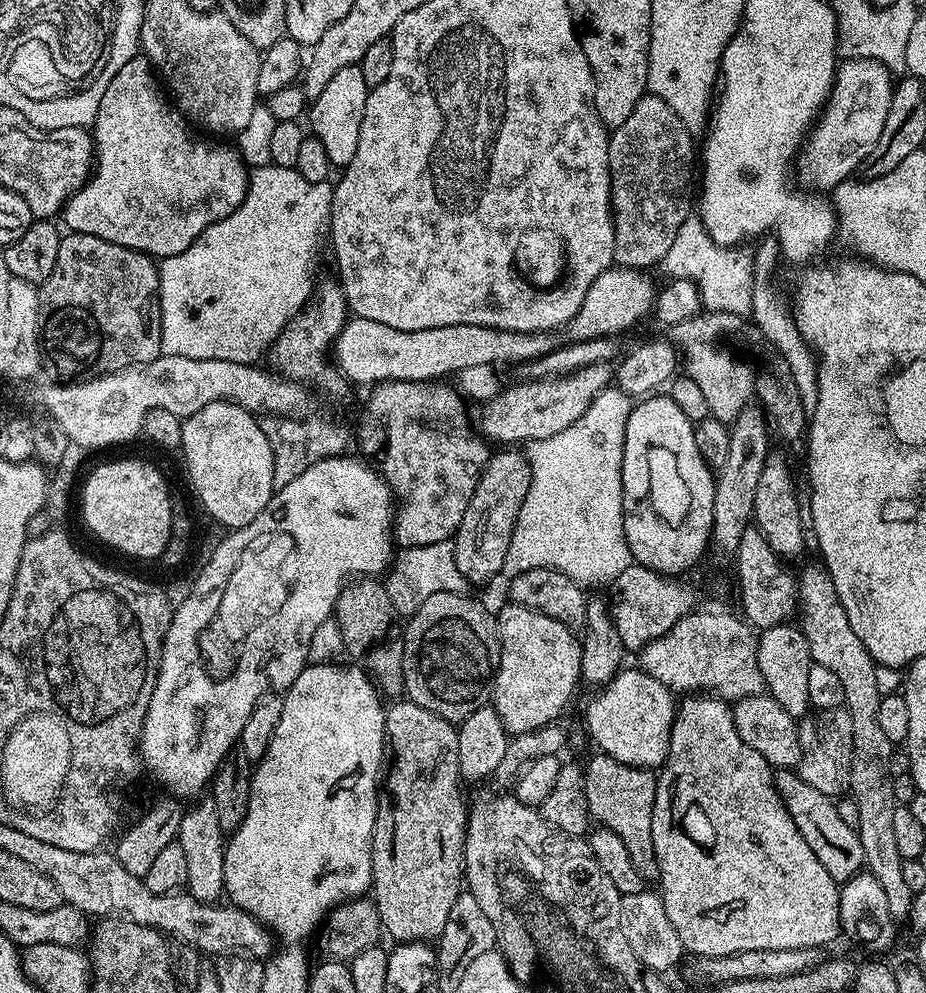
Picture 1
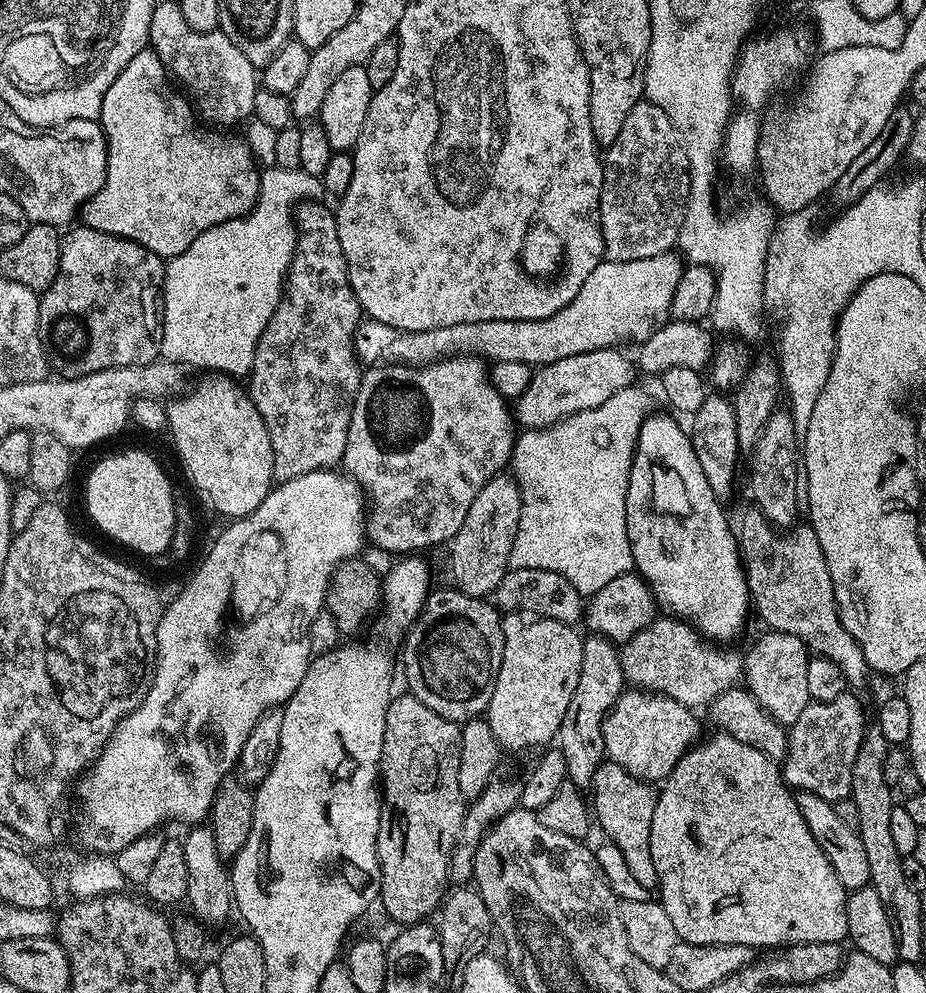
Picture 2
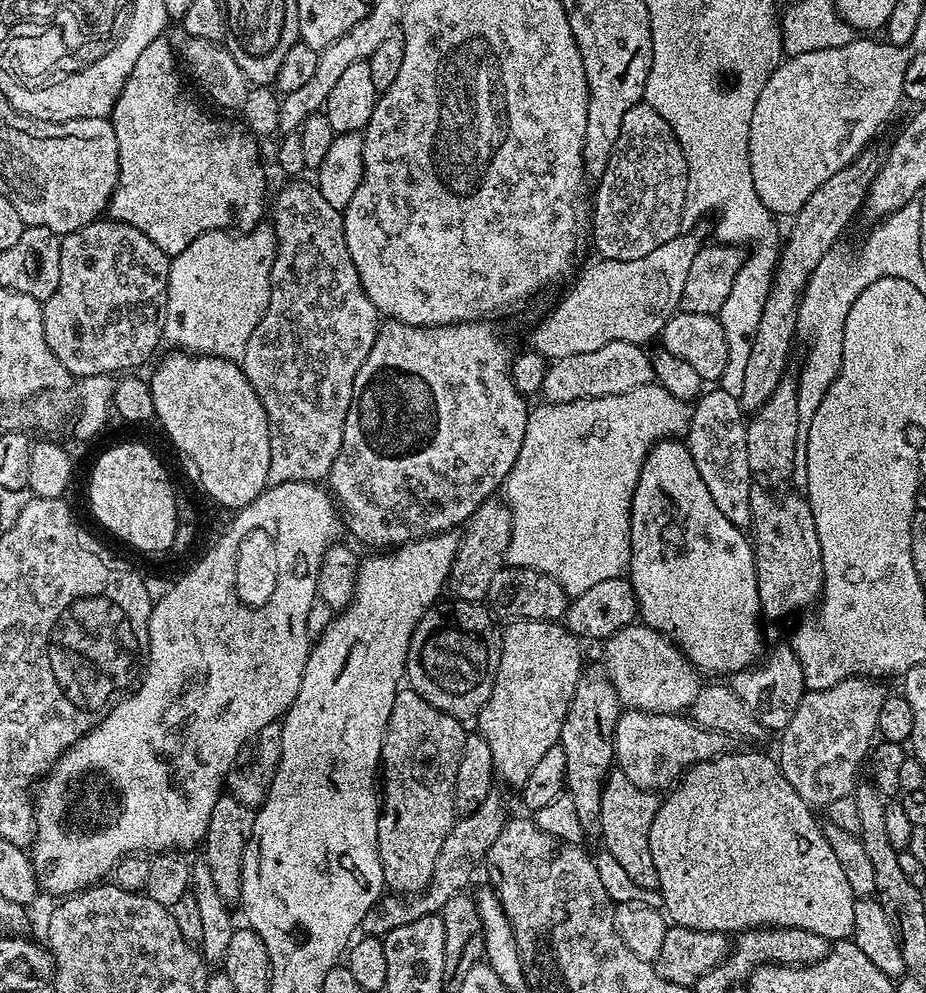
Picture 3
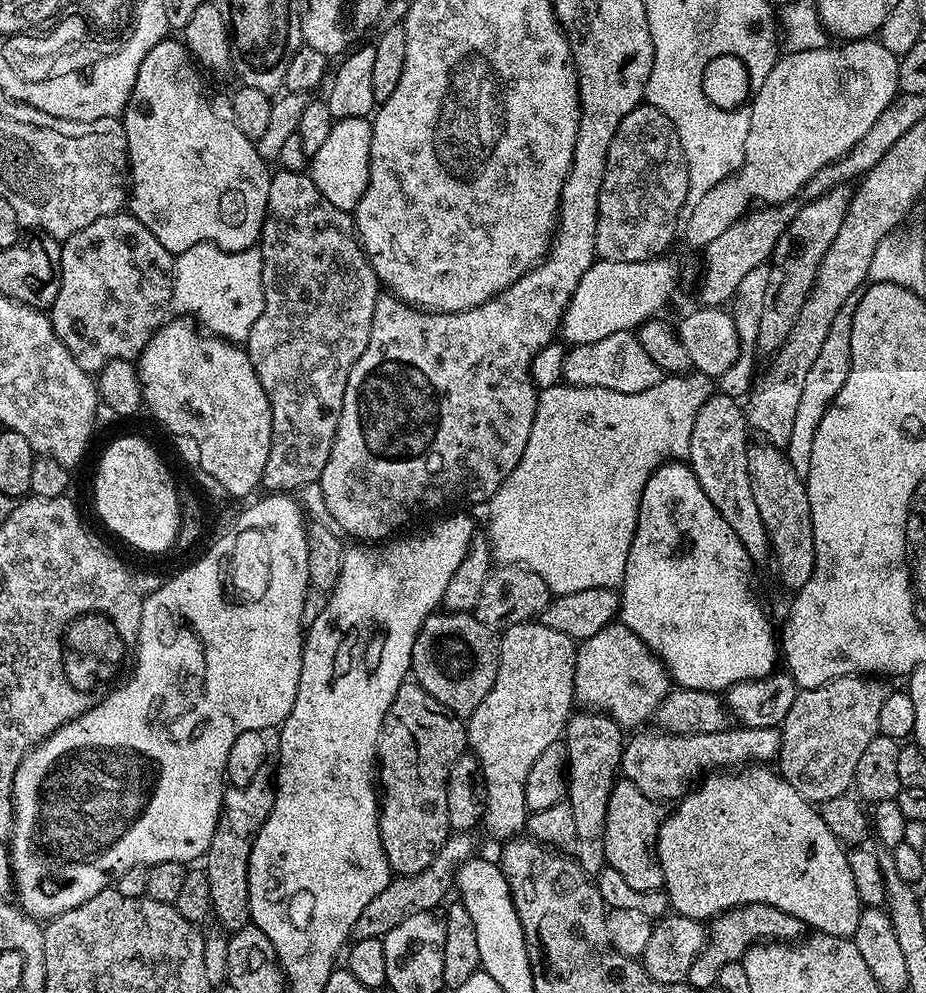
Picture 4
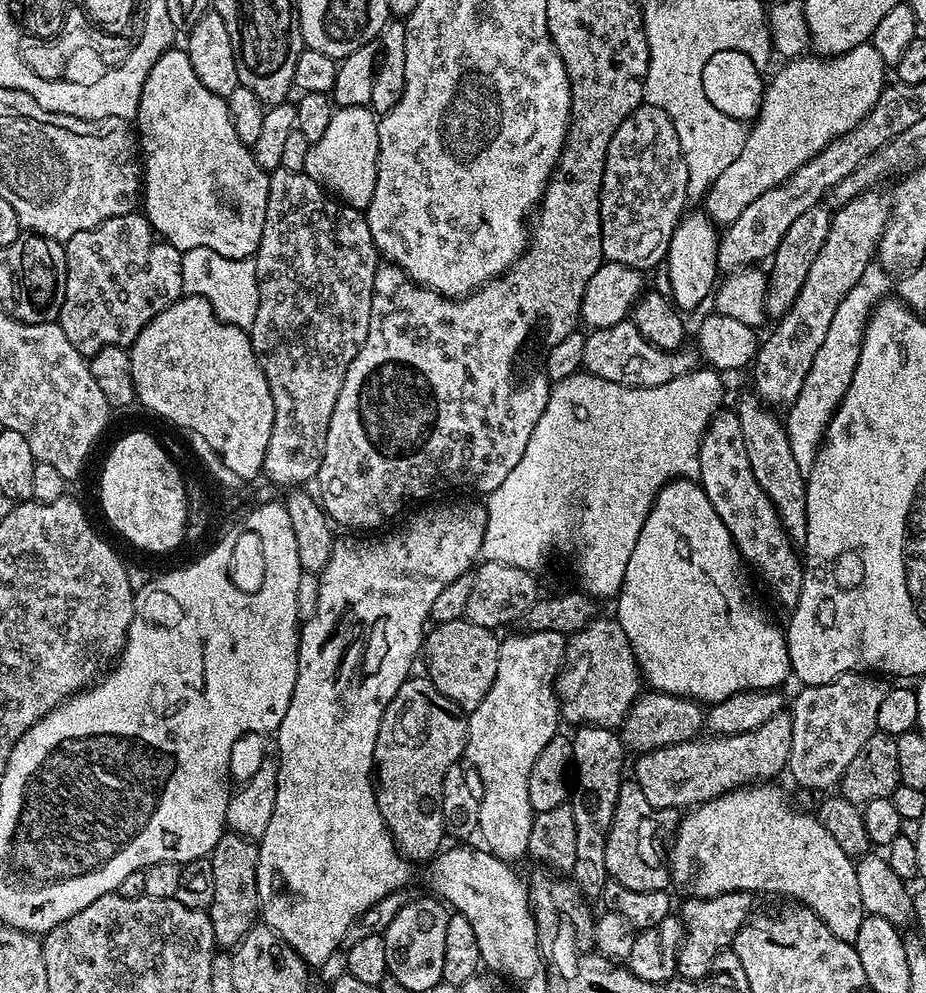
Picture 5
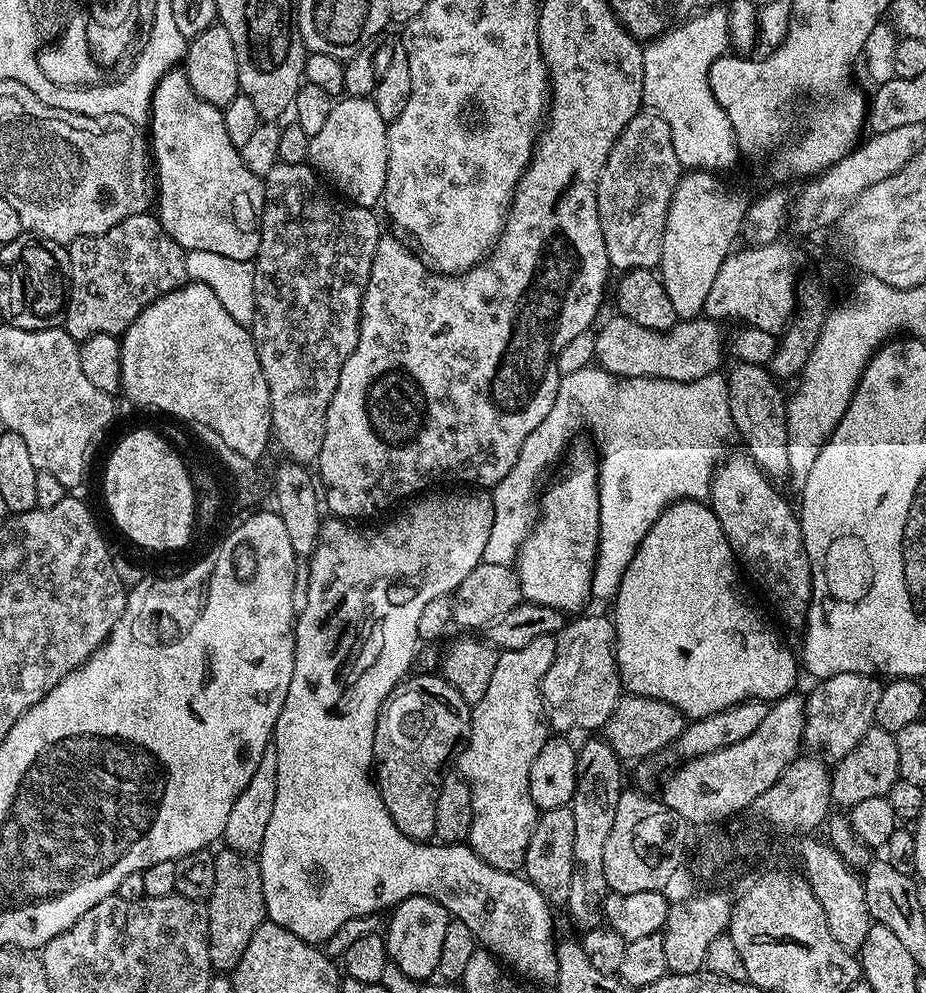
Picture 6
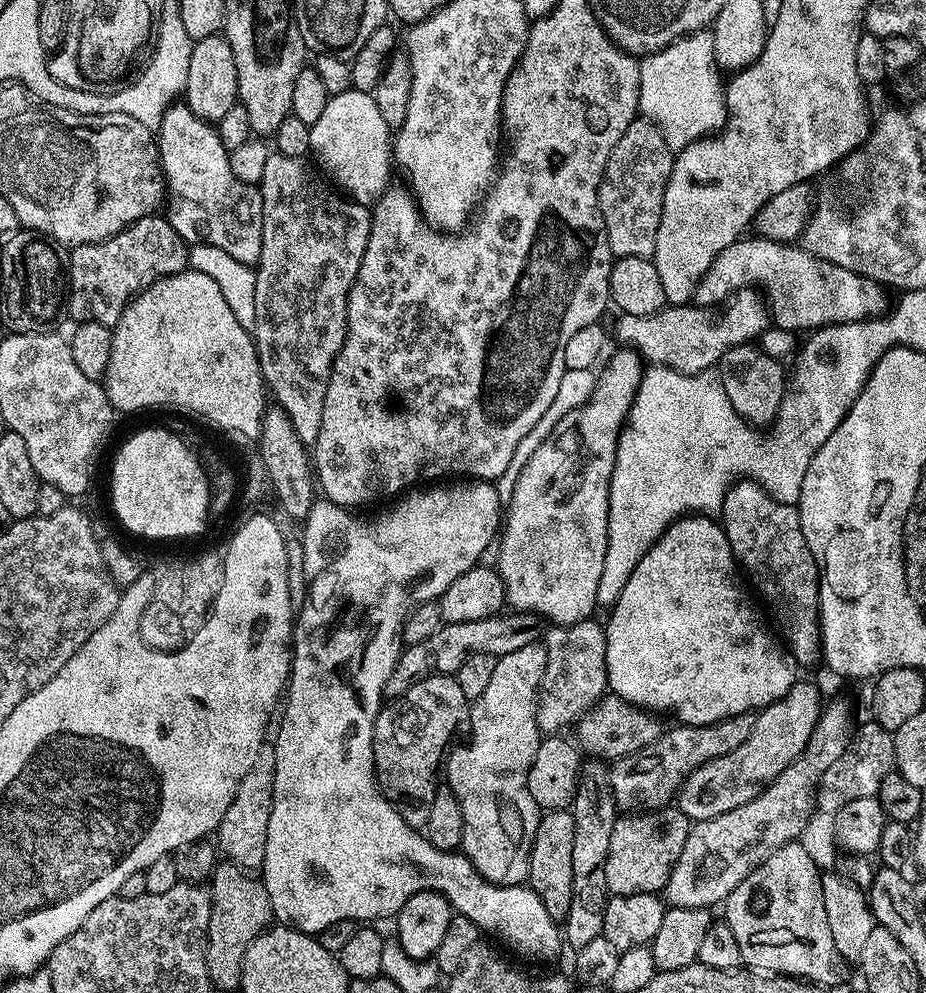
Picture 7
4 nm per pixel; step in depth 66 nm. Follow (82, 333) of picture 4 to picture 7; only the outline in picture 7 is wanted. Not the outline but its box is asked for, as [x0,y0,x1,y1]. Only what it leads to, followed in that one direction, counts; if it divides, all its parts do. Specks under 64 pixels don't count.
[66,214,189,326]

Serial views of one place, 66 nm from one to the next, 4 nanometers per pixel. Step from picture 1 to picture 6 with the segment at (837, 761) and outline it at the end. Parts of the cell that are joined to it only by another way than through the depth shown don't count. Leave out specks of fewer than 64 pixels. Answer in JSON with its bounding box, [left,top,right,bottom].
[804,672,883,760]

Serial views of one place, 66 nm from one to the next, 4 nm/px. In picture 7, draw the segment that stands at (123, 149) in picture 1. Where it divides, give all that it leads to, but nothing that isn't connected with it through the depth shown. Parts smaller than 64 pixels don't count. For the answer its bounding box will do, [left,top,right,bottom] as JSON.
[155,102,262,265]

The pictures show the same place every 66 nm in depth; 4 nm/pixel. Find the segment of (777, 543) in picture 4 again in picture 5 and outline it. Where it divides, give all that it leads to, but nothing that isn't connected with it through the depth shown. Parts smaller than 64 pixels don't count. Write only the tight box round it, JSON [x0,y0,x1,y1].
[734,395,806,542]

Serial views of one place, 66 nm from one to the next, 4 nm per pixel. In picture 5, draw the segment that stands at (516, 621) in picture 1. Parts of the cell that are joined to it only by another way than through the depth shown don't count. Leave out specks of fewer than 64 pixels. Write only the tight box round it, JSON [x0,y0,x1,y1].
[464,630,566,862]

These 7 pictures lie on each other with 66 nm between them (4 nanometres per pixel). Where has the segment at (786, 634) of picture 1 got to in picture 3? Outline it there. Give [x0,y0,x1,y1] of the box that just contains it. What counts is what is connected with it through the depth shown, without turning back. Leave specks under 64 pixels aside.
[730,643,806,734]

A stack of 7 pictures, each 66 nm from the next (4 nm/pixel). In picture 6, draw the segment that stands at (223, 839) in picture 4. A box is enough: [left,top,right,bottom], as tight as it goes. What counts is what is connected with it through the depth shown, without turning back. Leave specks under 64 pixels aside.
[206,847,266,974]

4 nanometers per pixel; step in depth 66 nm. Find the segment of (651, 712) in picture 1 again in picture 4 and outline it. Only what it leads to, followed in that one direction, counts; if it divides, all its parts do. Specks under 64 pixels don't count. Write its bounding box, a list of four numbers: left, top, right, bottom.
[620,726,780,802]

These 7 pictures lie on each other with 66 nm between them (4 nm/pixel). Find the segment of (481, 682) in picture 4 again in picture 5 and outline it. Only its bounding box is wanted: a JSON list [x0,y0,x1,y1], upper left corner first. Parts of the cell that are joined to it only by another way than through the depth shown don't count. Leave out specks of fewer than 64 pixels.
[422,620,501,713]

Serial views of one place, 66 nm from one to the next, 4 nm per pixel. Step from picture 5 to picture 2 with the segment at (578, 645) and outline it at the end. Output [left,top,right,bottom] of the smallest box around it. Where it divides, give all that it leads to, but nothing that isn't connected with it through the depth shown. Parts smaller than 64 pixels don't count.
[620,618,744,710]

